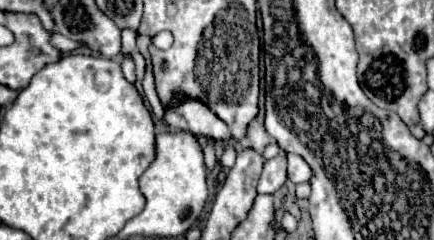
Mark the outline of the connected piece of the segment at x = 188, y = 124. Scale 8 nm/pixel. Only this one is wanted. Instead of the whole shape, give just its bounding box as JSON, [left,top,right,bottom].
[163,98,231,142]

